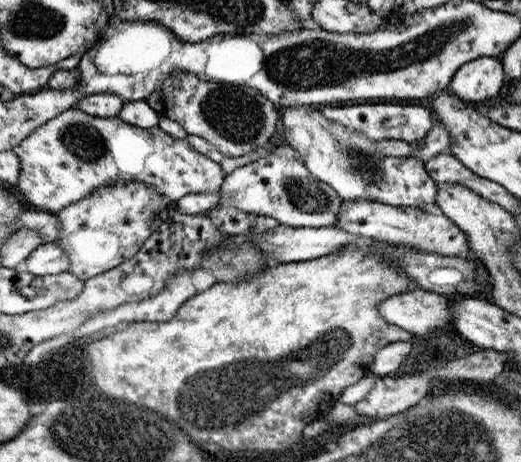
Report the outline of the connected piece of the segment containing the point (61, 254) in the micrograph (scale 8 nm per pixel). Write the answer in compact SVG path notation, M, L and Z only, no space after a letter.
M44 242L23 261L21 268L34 276L57 275L70 272L70 260L59 243Z

